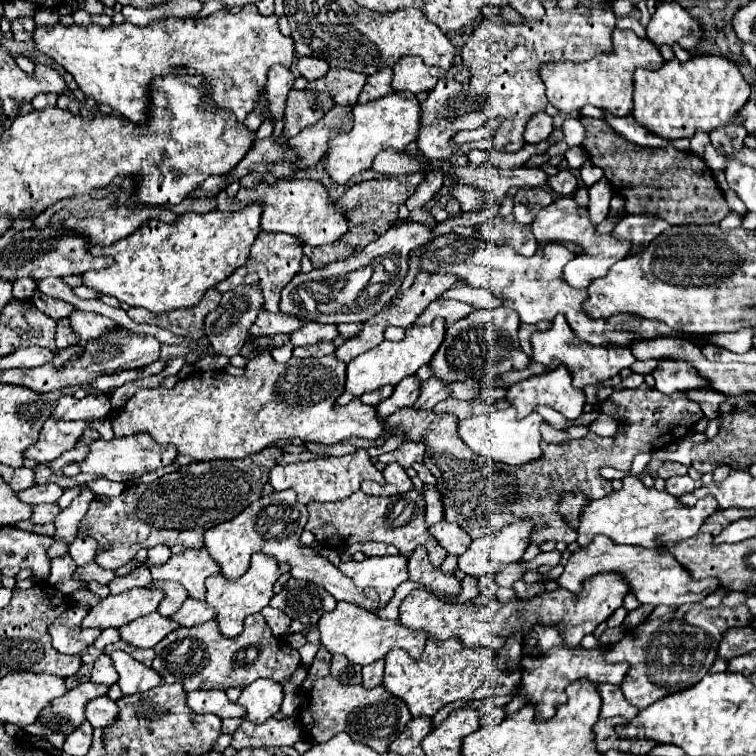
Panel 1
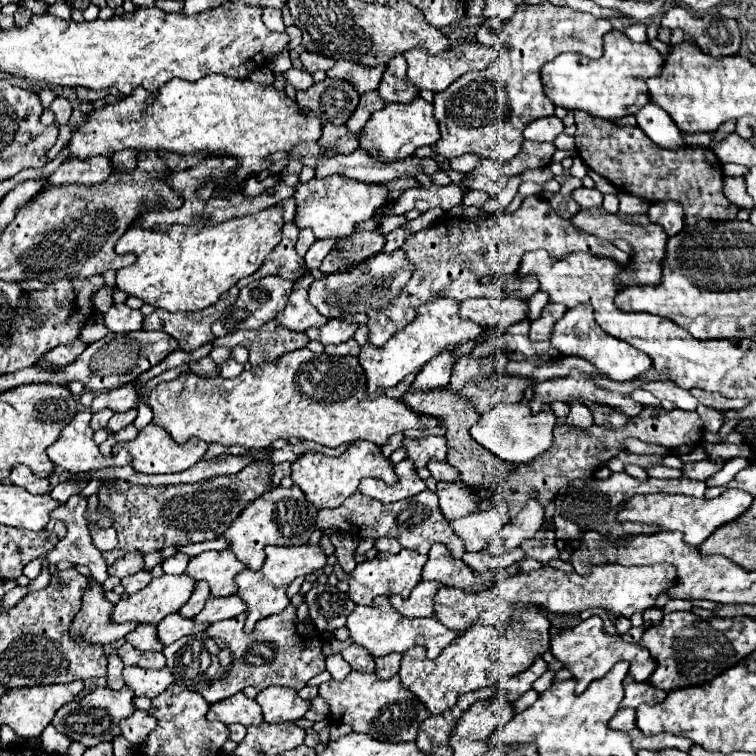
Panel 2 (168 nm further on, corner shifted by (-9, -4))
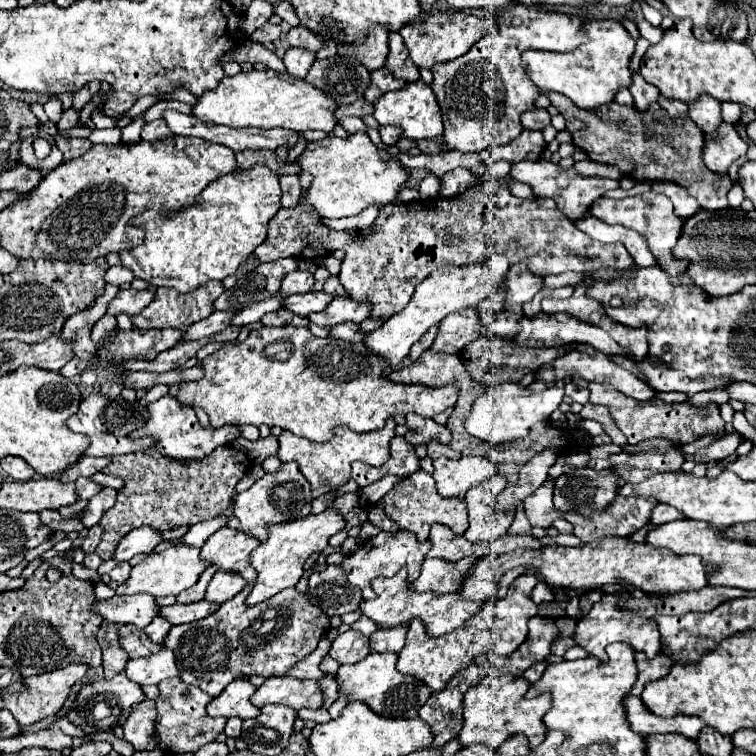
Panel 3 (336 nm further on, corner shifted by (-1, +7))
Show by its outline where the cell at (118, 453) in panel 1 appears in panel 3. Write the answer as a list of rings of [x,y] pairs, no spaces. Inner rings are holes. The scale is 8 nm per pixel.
[[[166,395],[154,403],[148,405],[150,419],[146,421],[144,427],[136,429],[132,437],[154,437],[156,439],[156,449],[162,455],[168,455],[172,459],[204,459],[210,455],[218,445],[228,445],[240,437],[240,429],[234,425],[224,425],[220,429],[214,427],[202,427],[198,423],[198,417],[192,407],[180,405],[174,397]]]

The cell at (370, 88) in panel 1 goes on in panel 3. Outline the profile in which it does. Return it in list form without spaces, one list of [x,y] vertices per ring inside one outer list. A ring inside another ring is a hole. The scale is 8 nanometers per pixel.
[[[390,33],[390,55],[388,55],[386,67],[398,79],[404,79],[410,83],[420,79],[420,71],[416,69],[416,65],[412,65],[412,59],[408,57],[408,49],[406,49],[400,33]]]

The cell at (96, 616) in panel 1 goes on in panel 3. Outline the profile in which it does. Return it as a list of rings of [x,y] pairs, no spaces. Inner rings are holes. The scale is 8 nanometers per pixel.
[[[180,545],[180,547],[168,547],[162,553],[150,555],[144,561],[140,561],[130,571],[130,579],[116,587],[118,595],[134,595],[134,593],[150,593],[152,597],[166,597],[166,595],[178,595],[182,589],[192,587],[200,573],[204,573],[208,565],[200,561],[200,547]]]

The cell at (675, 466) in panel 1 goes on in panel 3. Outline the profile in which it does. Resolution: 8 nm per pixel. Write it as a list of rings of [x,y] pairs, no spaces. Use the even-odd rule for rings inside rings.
[[[728,433],[726,437],[714,441],[712,445],[706,447],[706,451],[700,451],[694,455],[694,461],[696,463],[714,463],[714,461],[720,461],[724,457],[730,457],[736,453],[740,445],[740,433]]]

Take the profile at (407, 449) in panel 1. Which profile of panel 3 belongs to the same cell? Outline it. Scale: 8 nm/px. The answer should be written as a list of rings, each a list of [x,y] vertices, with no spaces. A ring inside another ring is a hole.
[[[414,413],[406,415],[406,427],[408,433],[404,435],[404,439],[412,445],[426,445],[432,439],[440,439],[444,445],[448,445],[452,439],[452,433],[446,425],[438,425],[434,419],[426,419]]]

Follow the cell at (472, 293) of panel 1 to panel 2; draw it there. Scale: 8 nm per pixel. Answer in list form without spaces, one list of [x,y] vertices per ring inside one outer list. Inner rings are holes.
[[[536,292],[532,298],[528,298],[528,320],[536,320],[542,312],[542,308],[548,304],[548,296],[542,292]]]

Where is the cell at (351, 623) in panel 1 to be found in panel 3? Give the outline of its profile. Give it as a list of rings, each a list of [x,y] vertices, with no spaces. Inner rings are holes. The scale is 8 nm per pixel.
[[[400,569],[390,579],[386,577],[374,579],[372,583],[374,583],[374,591],[378,597],[374,601],[360,603],[362,615],[368,615],[370,619],[374,619],[382,629],[406,625],[410,623],[412,617],[420,617],[428,629],[428,635],[432,633],[432,637],[440,637],[444,633],[458,629],[464,621],[468,621],[484,605],[482,601],[464,601],[464,597],[460,597],[458,593],[416,593],[414,589],[410,589],[410,583],[406,579],[408,579],[406,569]]]

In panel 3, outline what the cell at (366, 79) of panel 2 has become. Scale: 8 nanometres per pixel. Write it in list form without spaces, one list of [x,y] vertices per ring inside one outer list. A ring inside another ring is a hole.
[[[374,25],[372,29],[368,29],[368,37],[364,43],[340,45],[338,53],[356,55],[370,71],[380,69],[384,67],[384,61],[388,57],[388,29],[384,29],[382,25]]]

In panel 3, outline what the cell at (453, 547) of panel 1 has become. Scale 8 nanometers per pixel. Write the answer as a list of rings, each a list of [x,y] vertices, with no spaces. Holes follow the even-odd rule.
[[[494,473],[488,481],[468,489],[464,497],[470,525],[464,537],[468,541],[494,541],[512,525],[514,513],[496,513],[496,499],[506,485],[508,481]]]

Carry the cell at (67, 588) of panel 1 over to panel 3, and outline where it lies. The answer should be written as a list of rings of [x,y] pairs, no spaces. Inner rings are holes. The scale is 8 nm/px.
[[[136,593],[136,595],[116,595],[106,601],[98,601],[92,607],[94,613],[102,615],[108,623],[114,625],[126,625],[132,623],[140,629],[148,627],[154,617],[160,617],[160,607],[156,605],[156,599],[148,593]]]

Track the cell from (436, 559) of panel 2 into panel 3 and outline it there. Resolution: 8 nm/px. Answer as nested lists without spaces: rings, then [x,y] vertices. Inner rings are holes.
[[[440,523],[432,525],[430,541],[432,541],[432,549],[428,551],[428,557],[438,557],[438,559],[446,559],[446,561],[460,561],[468,555],[484,557],[490,553],[488,543],[472,543],[472,541],[464,539],[462,535],[452,533],[452,529],[448,529]]]

